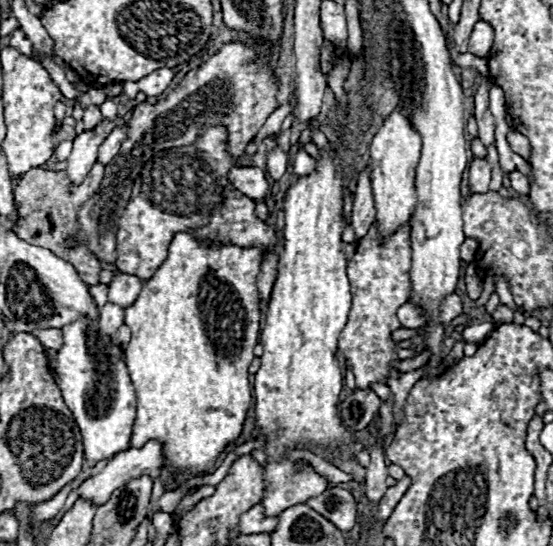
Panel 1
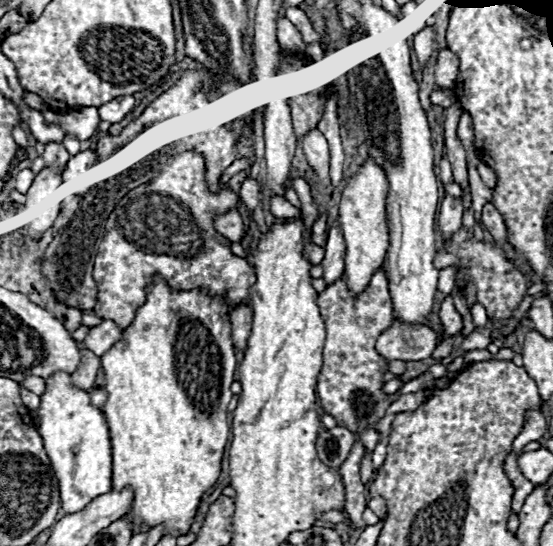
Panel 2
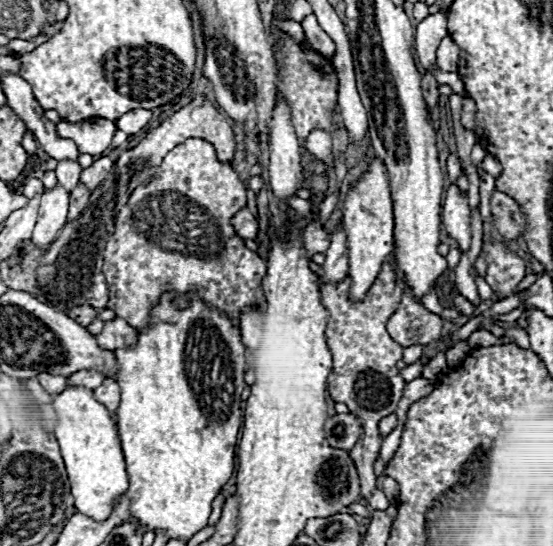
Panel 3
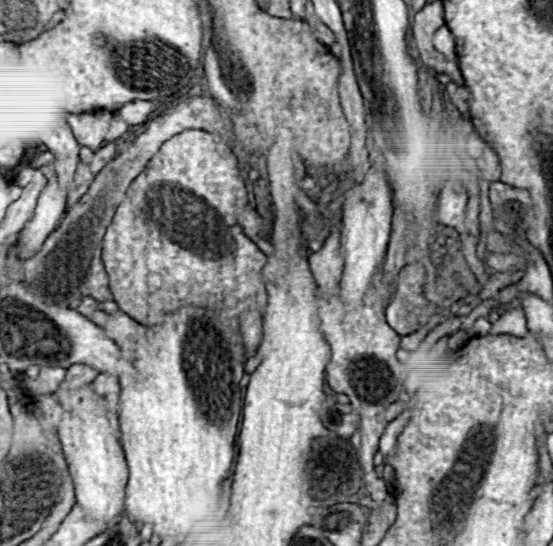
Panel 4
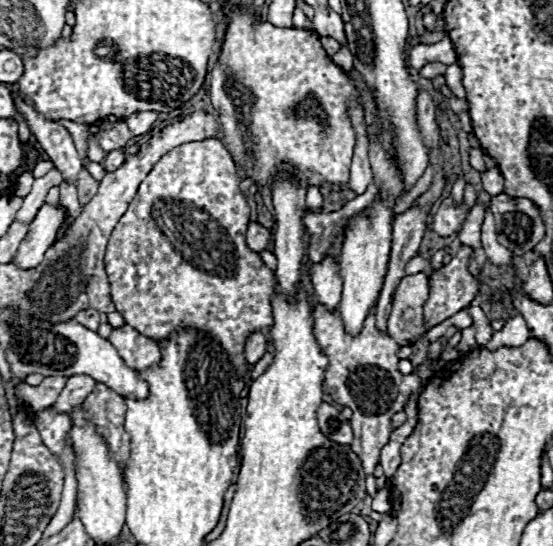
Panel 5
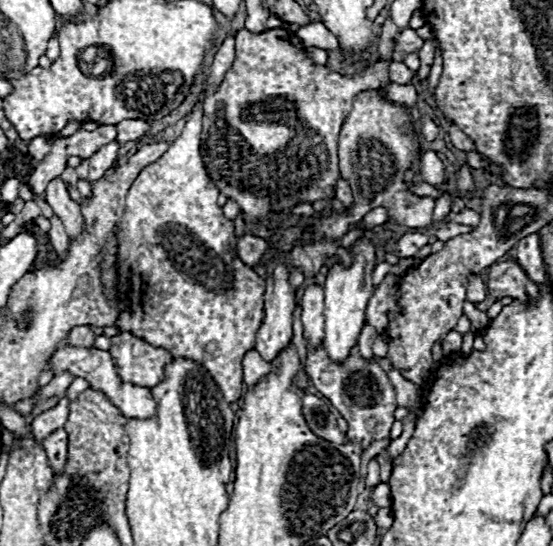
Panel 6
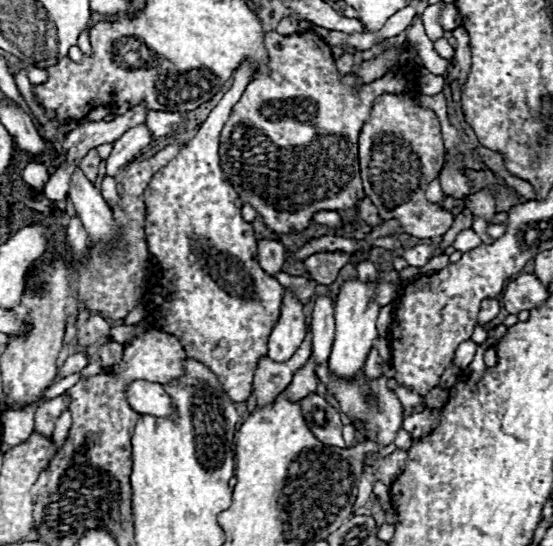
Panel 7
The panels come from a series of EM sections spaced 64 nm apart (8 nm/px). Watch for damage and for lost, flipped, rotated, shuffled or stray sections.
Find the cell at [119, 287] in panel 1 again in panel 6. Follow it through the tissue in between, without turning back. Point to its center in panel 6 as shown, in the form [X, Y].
[136, 361]

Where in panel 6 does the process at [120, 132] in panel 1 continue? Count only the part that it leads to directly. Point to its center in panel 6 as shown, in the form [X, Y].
[104, 159]

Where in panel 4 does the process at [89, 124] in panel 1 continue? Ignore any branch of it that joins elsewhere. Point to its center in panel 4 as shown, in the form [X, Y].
[66, 168]

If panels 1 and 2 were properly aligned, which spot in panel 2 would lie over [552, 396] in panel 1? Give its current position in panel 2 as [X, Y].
[527, 425]

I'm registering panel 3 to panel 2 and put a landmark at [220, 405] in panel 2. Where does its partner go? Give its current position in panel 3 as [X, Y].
[231, 398]

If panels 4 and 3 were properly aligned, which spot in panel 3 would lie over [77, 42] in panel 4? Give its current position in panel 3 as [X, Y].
[79, 52]

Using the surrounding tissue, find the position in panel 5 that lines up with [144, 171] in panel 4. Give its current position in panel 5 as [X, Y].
[146, 181]

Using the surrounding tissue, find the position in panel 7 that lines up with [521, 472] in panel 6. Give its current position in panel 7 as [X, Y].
[522, 488]

